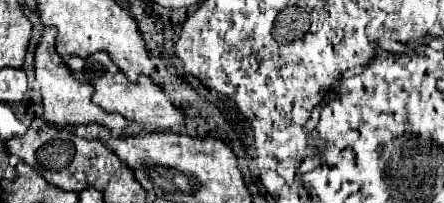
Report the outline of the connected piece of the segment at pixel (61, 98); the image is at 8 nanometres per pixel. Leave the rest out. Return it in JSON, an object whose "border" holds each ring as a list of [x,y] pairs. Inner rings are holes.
{"border":[[[45,26],[43,36],[41,36],[41,40],[39,40],[37,48],[35,48],[35,80],[39,80],[39,84],[41,84],[45,120],[53,122],[53,124],[71,122],[75,126],[97,122],[97,124],[103,124],[103,126],[107,126],[111,130],[127,128],[129,122],[123,116],[109,114],[109,112],[105,112],[103,108],[99,108],[97,104],[91,102],[91,86],[83,86],[75,78],[71,78],[71,74],[69,74],[67,66],[63,64],[61,56],[55,52],[55,36],[57,36],[57,28]]]}

